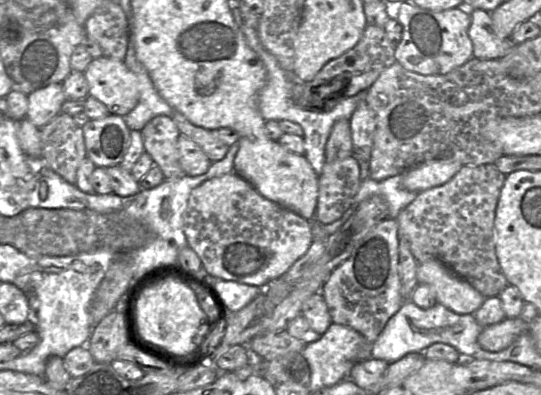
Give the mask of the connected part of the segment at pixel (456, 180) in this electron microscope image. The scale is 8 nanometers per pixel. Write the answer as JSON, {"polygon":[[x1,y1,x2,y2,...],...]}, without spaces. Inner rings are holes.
{"polygon":[[495,164,463,166,447,183,418,193,396,216,399,241,405,239,418,263,437,259,486,298,498,296,509,285,495,249,494,220,506,175]]}

